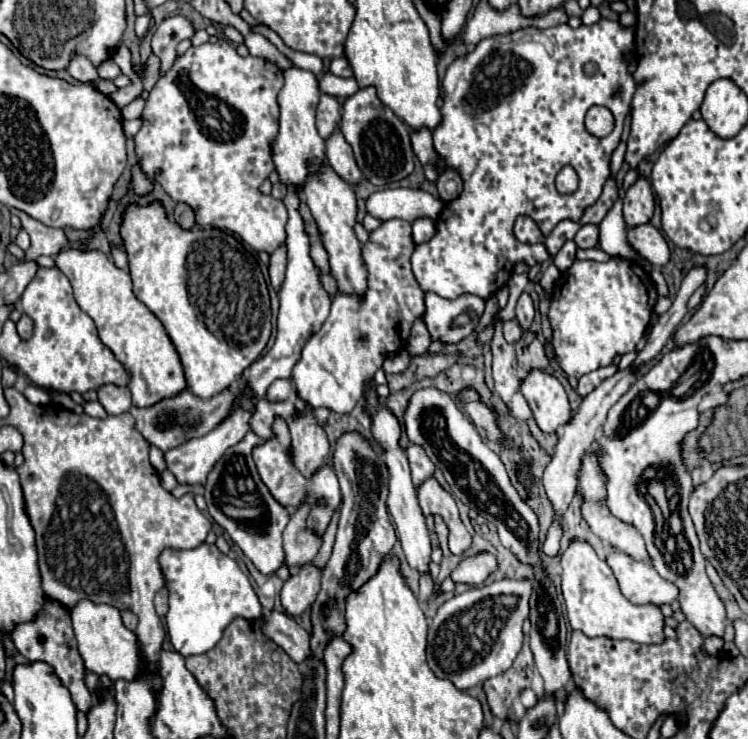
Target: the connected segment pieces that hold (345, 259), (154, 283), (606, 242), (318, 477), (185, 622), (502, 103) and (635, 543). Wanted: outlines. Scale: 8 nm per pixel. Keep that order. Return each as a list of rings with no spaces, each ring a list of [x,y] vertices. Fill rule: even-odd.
[[[328,164],[316,174],[310,176],[304,186],[306,204],[318,224],[320,240],[328,252],[330,276],[338,284],[338,294],[354,294],[362,300],[366,294],[366,264],[362,260],[362,246],[356,238],[354,224],[356,224],[356,196],[350,184],[346,184]]]
[[[158,202],[150,206],[130,206],[124,212],[120,234],[130,262],[134,294],[164,324],[180,354],[190,392],[210,400],[222,392],[222,388],[230,388],[230,384],[262,356],[272,334],[270,296],[256,256],[238,238],[218,228],[182,230],[166,216]]]
[[[624,162],[616,176],[619,198],[614,202],[614,206],[610,208],[610,212],[606,214],[606,218],[600,224],[600,248],[610,256],[636,260],[638,254],[626,242],[626,230],[628,228],[624,224],[624,218],[622,218],[623,199],[626,193],[623,188],[623,179],[629,169],[628,164]]]
[[[276,418],[274,422],[274,432],[276,432],[276,438],[268,440],[266,444],[254,448],[252,456],[254,456],[254,462],[256,462],[256,468],[264,480],[264,484],[268,486],[268,490],[272,494],[276,494],[276,500],[284,506],[300,506],[304,500],[316,500],[320,496],[326,498],[326,504],[324,506],[314,506],[312,512],[310,512],[310,518],[308,518],[308,528],[312,528],[314,532],[318,534],[324,534],[330,518],[332,518],[332,512],[334,508],[340,504],[340,486],[338,486],[338,478],[334,474],[332,468],[328,466],[322,466],[310,480],[306,480],[296,468],[294,464],[290,462],[288,458],[288,446],[290,446],[290,434],[288,434],[288,424],[280,418]]]
[[[204,542],[194,550],[164,550],[160,556],[160,566],[170,592],[170,610],[166,616],[168,634],[174,650],[182,656],[204,654],[214,648],[214,644],[222,638],[224,628],[236,616],[246,620],[262,620],[264,610],[250,580],[240,566],[216,546]]]
[[[602,18],[592,26],[582,24],[576,30],[568,24],[560,24],[548,30],[524,28],[506,36],[490,36],[478,42],[472,52],[450,64],[442,80],[442,124],[432,132],[436,160],[434,164],[424,164],[424,176],[428,182],[436,184],[438,172],[442,172],[440,166],[446,164],[446,168],[454,168],[462,176],[464,190],[458,200],[444,204],[436,220],[436,234],[426,244],[416,246],[412,254],[412,272],[424,292],[436,292],[442,298],[474,294],[488,300],[506,286],[516,264],[526,262],[534,266],[550,258],[544,244],[522,244],[514,236],[514,220],[518,216],[530,216],[542,234],[548,236],[560,220],[578,222],[584,210],[598,200],[610,178],[610,156],[620,142],[630,100],[636,90],[634,78],[628,74],[628,64],[624,62],[624,54],[632,50],[634,28],[622,28],[618,22]],[[588,62],[598,68],[592,76],[584,72]],[[590,106],[606,106],[614,114],[616,126],[612,134],[596,138],[586,132],[584,116]],[[566,164],[572,164],[580,178],[578,190],[570,196],[560,194],[554,186],[556,174]]]
[[[590,450],[582,458],[582,466],[580,466],[580,472],[578,472],[578,486],[580,486],[578,492],[582,496],[582,518],[588,522],[590,530],[602,542],[610,544],[612,548],[616,548],[620,552],[626,552],[630,558],[650,562],[650,554],[646,552],[646,544],[642,540],[642,534],[632,524],[626,524],[626,522],[610,516],[610,510],[606,508],[606,474],[600,468],[600,452],[598,450]]]

